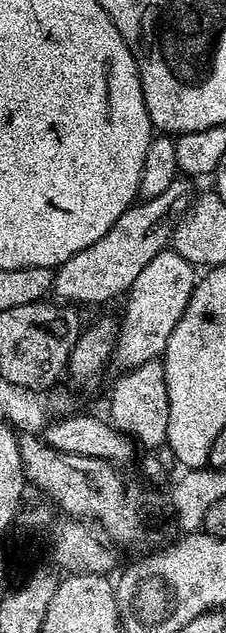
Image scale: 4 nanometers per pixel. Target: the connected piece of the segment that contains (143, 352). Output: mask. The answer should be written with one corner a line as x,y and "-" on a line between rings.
169,247
162,249
160,255
156,255
156,259
150,260
148,267
136,275
136,283
132,283
130,292
124,297
126,310
120,316
112,356
115,362
118,360
122,364
123,370
135,369
137,365
161,358
166,349
166,338
176,331
176,323
180,323
180,315
184,315
184,307
188,307
188,299
192,299
195,284
195,266

